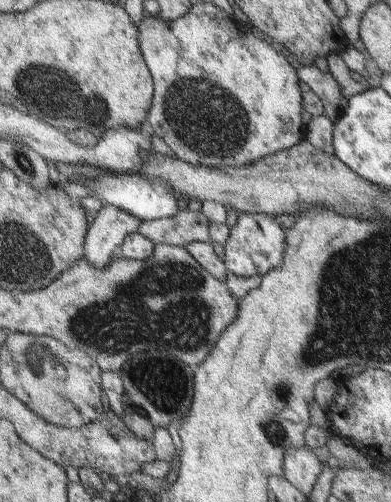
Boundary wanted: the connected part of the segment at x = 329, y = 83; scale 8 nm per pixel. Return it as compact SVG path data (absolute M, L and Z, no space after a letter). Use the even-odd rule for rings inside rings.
M315 65L299 66L294 71L298 79L308 85L323 105L323 114L334 123L341 115L343 99L338 84L329 74L322 75Z

